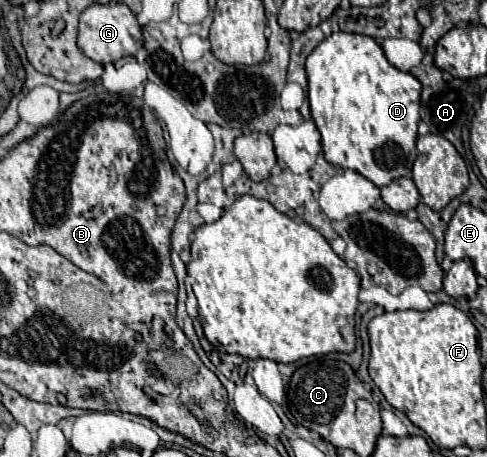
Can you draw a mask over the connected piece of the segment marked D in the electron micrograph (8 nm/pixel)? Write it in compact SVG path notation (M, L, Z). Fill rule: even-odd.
M335 32L325 38L307 58L307 80L309 80L309 104L311 114L321 134L325 160L333 166L357 170L369 178L375 186L387 186L395 178L403 176L413 160L417 158L417 124L419 116L419 94L421 82L403 70L397 70L383 54L381 46L365 34Z

